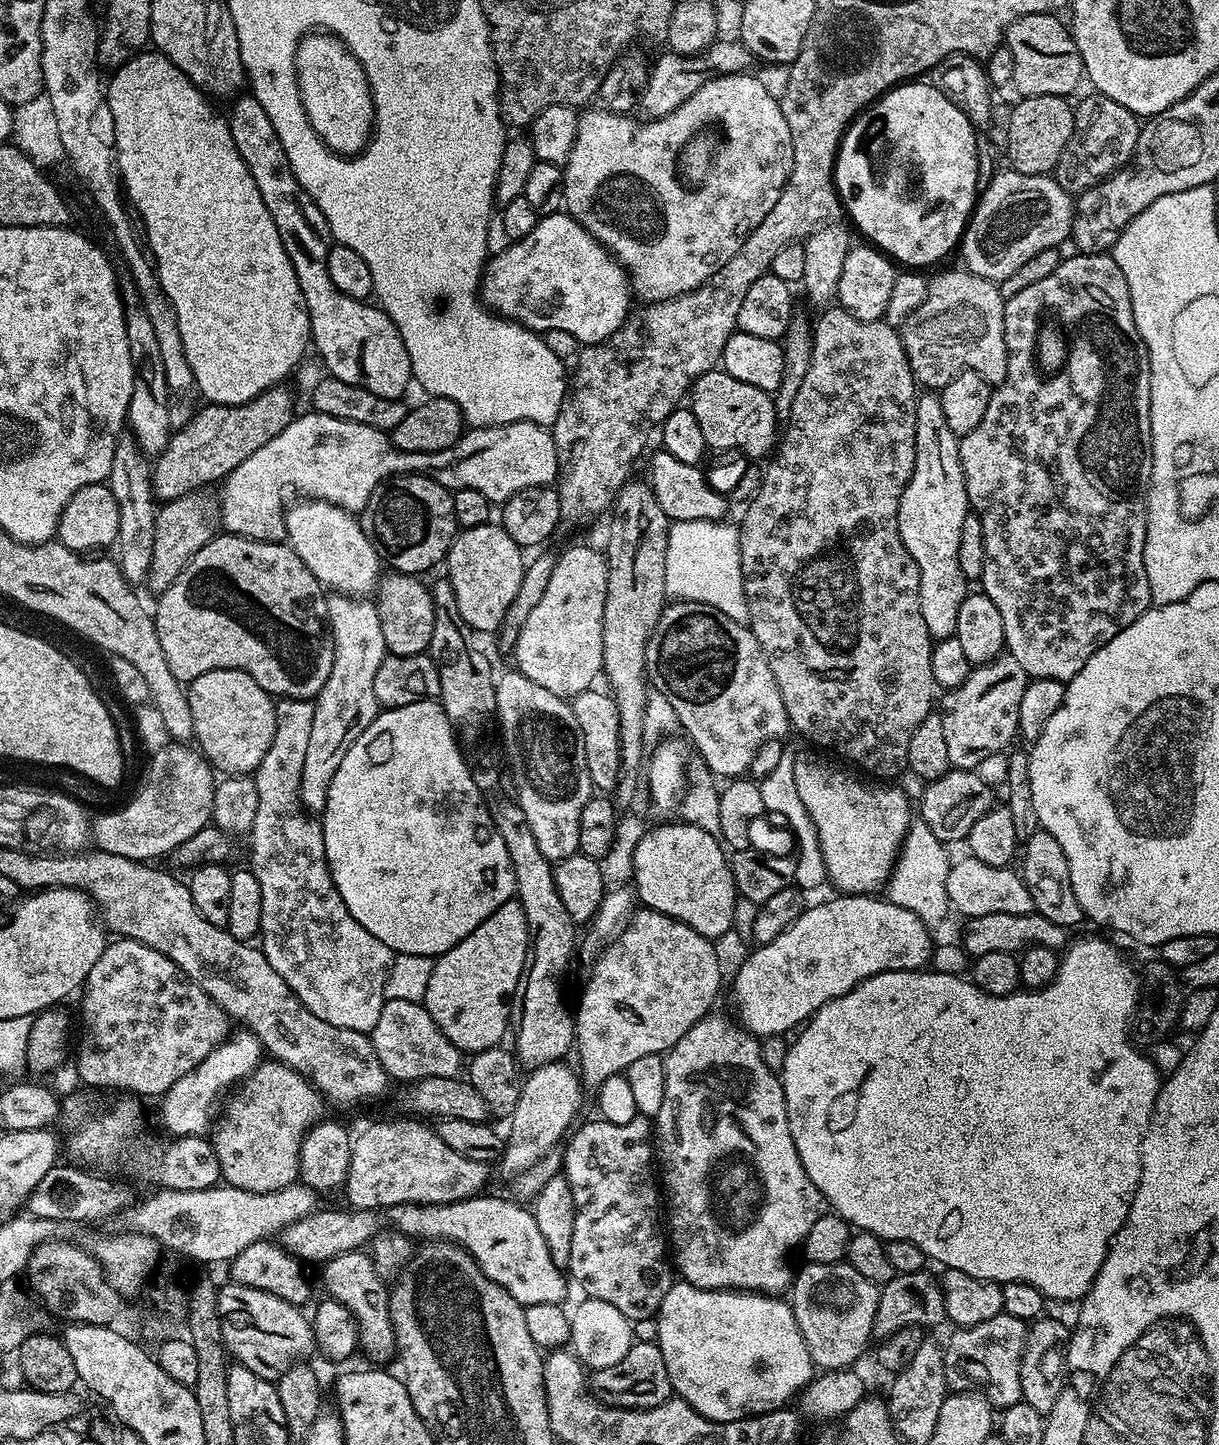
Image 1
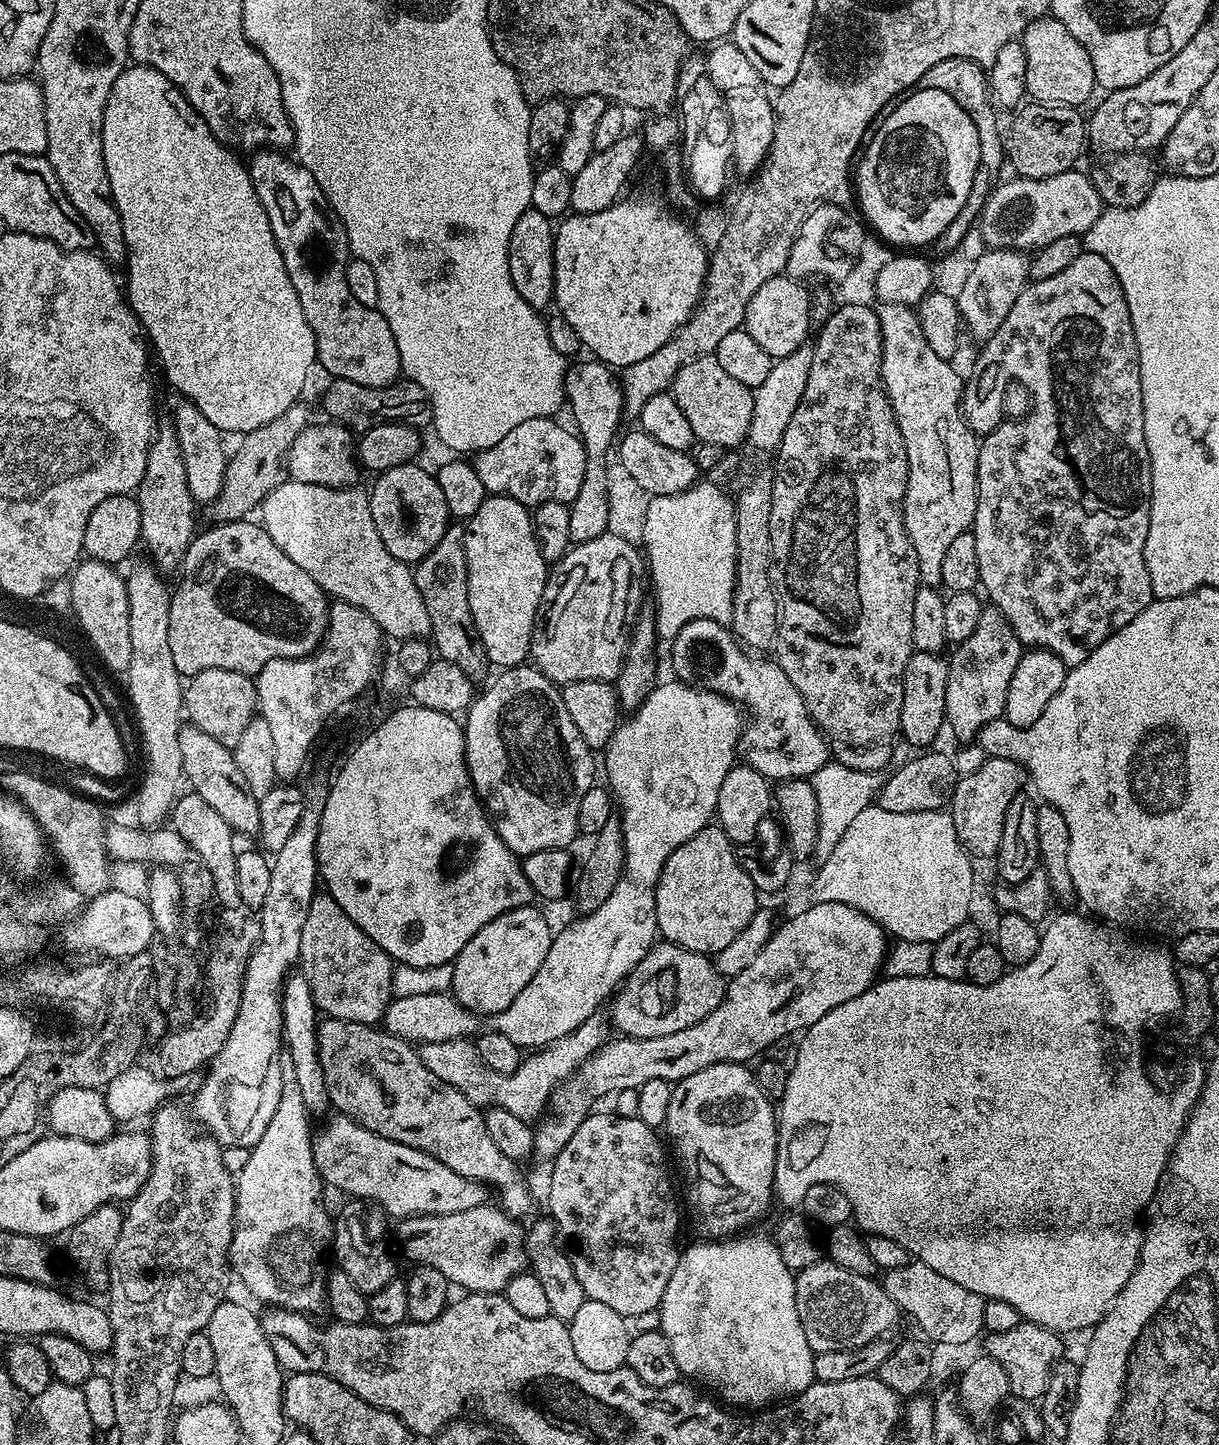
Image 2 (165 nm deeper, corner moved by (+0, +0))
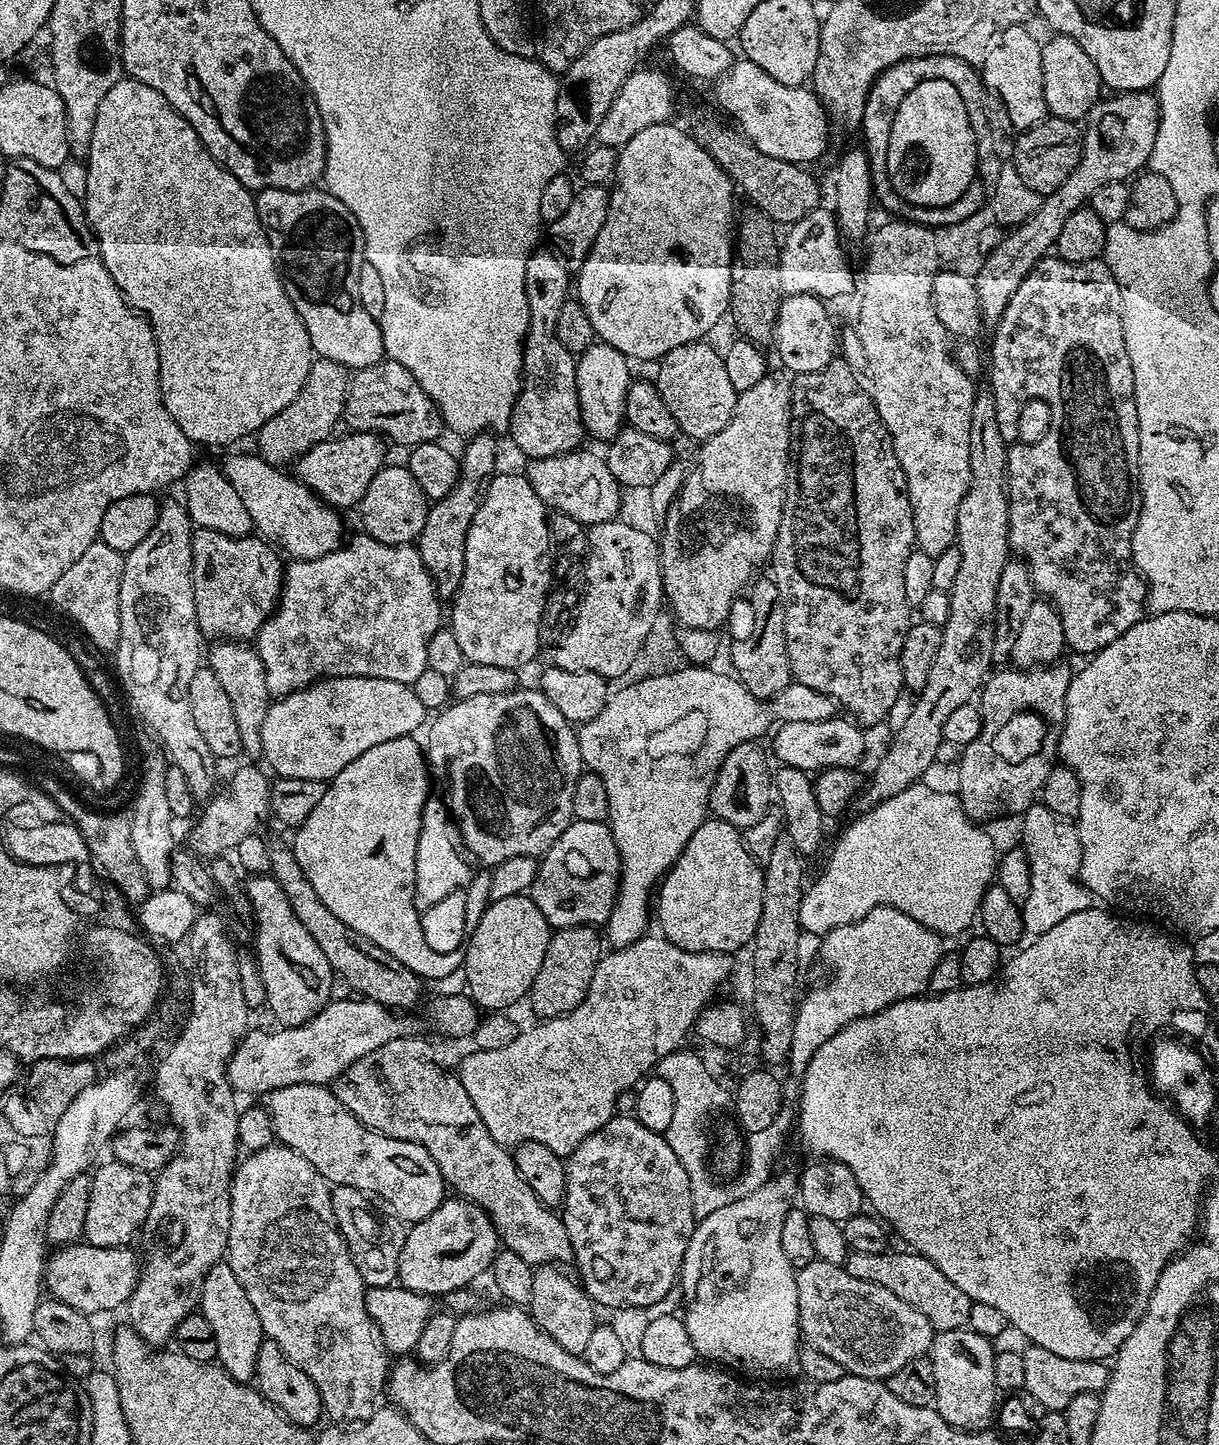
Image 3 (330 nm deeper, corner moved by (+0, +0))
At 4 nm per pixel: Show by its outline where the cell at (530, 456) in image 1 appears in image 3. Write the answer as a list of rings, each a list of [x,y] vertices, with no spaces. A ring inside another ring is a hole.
[[[577,450],[531,461],[526,469],[530,486],[534,486],[534,494],[542,498],[545,508],[570,514],[570,518],[578,518],[578,522],[586,526],[615,520],[620,514],[621,486],[614,474],[610,474],[608,461],[601,453],[599,456],[596,452],[584,451]]]

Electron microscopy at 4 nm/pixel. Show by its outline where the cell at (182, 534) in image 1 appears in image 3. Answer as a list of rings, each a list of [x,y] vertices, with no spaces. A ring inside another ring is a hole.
[[[313,359],[310,374],[302,390],[298,390],[298,398],[294,398],[294,402],[290,402],[286,410],[274,414],[270,422],[266,422],[255,432],[255,451],[258,455],[266,463],[283,469],[285,466],[295,465],[296,461],[305,456],[314,446],[329,439],[337,431],[336,423],[338,425],[341,423],[349,379],[349,369],[343,368],[338,362]]]

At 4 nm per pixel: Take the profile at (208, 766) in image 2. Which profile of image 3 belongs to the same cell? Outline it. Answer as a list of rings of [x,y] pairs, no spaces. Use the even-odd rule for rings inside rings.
[[[273,847],[270,851],[272,867],[270,875],[282,886],[282,894],[286,894],[286,902],[290,902],[290,910],[302,922],[302,927],[309,932],[310,938],[318,942],[322,954],[326,954],[326,962],[330,962],[333,973],[340,976],[353,988],[353,993],[359,994],[365,1000],[373,1000],[382,1006],[393,1010],[412,1010],[420,1000],[422,981],[406,966],[402,966],[386,950],[374,946],[362,934],[350,930],[346,922],[341,922],[335,914],[330,914],[330,909],[322,903],[322,898],[314,894],[314,886],[306,882],[306,874],[302,874],[302,866],[294,858],[291,847]]]

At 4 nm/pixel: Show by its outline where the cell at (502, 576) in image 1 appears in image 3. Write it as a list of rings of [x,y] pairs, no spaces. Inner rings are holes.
[[[503,472],[493,476],[486,498],[482,498],[482,506],[478,506],[474,522],[470,522],[470,534],[466,534],[466,570],[462,574],[462,586],[458,586],[450,601],[450,630],[467,663],[520,670],[540,652],[540,619],[553,587],[552,556],[548,553],[549,509],[544,507],[542,498],[534,494],[534,486],[530,486],[527,475]]]

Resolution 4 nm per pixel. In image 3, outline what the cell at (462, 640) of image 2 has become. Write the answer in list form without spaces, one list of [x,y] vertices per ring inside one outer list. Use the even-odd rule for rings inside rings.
[[[481,434],[465,443],[468,445],[464,448],[464,456],[462,452],[459,457],[460,477],[454,482],[454,490],[429,507],[426,526],[422,526],[418,541],[420,557],[434,582],[437,596],[444,602],[451,601],[458,586],[462,586],[462,574],[466,570],[466,534],[470,534],[470,522],[474,522],[474,514],[478,514],[478,506],[482,506],[482,498],[486,498],[486,490],[498,472],[496,440],[495,435]]]

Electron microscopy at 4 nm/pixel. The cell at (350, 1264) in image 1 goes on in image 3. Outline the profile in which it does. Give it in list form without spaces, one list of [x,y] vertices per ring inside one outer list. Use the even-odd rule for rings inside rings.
[[[338,1184],[332,1188],[332,1209],[358,1274],[362,1274],[368,1288],[391,1288],[397,1283],[398,1258],[402,1258],[402,1246],[408,1237],[406,1224],[395,1214],[375,1216],[368,1203],[365,1192],[354,1186]]]

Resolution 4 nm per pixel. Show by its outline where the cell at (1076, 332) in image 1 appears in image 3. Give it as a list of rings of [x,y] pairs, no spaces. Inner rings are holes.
[[[1049,254],[1037,262],[1034,270],[1030,270],[1030,274],[1026,274],[1026,278],[1022,278],[1022,284],[1014,290],[1014,294],[1006,302],[1002,318],[994,325],[993,332],[996,333],[992,336],[991,367],[993,364],[996,368],[1021,368],[1028,375],[1027,391],[1038,394],[1039,399],[1046,401],[1052,411],[1050,430],[1046,430],[1046,434],[1041,440],[1033,444],[1016,442],[1008,448],[1008,474],[1006,477],[1008,547],[1027,564],[1032,585],[1036,587],[1037,593],[1058,610],[1058,618],[1062,618],[1065,645],[1071,651],[1073,648],[1076,652],[1095,654],[1106,646],[1110,646],[1110,642],[1114,642],[1114,638],[1122,638],[1122,634],[1126,634],[1126,630],[1130,630],[1130,626],[1134,626],[1144,619],[1148,598],[1146,581],[1136,571],[1136,566],[1132,563],[1134,526],[1138,526],[1138,514],[1140,513],[1140,471],[1138,470],[1138,446],[1140,443],[1138,442],[1138,410],[1134,398],[1134,370],[1130,366],[1130,354],[1126,350],[1126,338],[1122,334],[1120,287],[1118,282],[1114,282],[1114,274],[1110,274],[1103,259],[1075,264],[1074,262],[1066,262],[1055,254]],[[1067,396],[1080,408],[1092,404],[1092,421],[1089,424],[1079,424],[1076,420],[1068,420],[1067,414],[1064,413],[1064,399]]]

